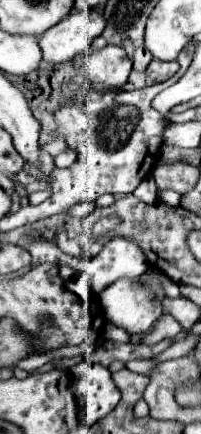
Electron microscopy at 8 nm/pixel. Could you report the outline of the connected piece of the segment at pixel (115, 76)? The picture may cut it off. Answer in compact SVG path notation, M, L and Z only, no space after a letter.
M109 44L103 50L89 54L85 72L89 84L97 84L107 90L119 90L127 84L131 60L123 48Z

